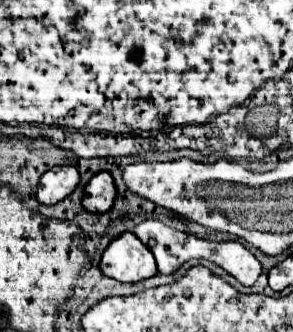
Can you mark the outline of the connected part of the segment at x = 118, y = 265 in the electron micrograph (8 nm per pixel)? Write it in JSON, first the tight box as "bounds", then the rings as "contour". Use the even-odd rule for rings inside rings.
{"bounds":[100,233,156,283],"contour":[[[122,233],[110,241],[100,259],[100,271],[120,283],[136,283],[156,275],[154,257],[134,233]]]}

